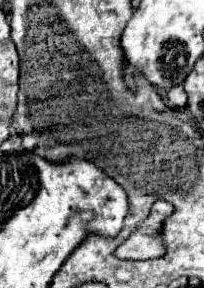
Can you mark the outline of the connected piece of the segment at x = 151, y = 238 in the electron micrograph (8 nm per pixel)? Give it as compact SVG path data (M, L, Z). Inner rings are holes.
M157 199L153 209L151 209L149 219L145 219L141 225L137 225L137 229L115 249L117 257L121 257L121 259L159 257L163 253L163 245L157 237L157 229L165 221L165 217L169 217L171 211L173 211L173 207L167 201Z

